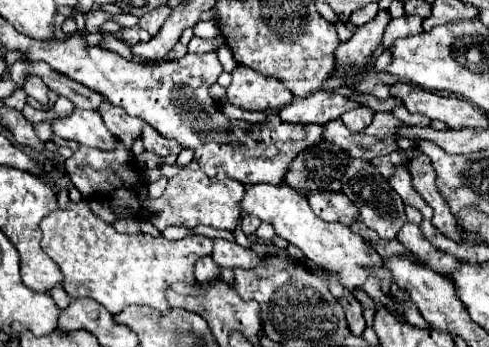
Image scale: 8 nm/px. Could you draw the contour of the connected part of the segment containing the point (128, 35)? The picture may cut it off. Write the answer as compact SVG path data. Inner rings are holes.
M134 25L134 27L124 27L122 29L122 39L132 47L132 45L136 45L136 43L142 43L142 41L148 41L150 39L150 35L148 35L148 31L144 31L142 27L138 27L138 25Z

